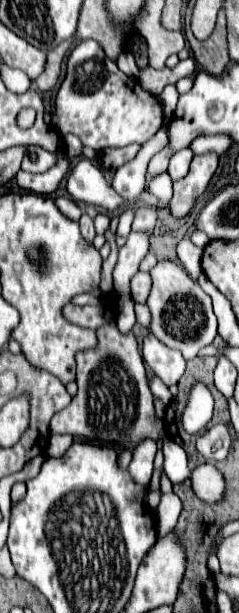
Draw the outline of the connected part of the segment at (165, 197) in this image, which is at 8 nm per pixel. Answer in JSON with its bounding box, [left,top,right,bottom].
[149,173,173,211]

